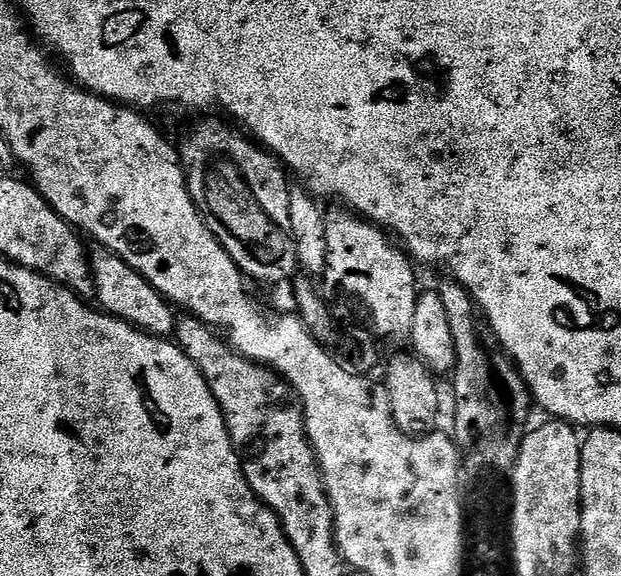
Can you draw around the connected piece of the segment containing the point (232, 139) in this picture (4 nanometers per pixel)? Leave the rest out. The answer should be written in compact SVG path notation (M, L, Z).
M202 117L198 124L193 124L191 128L194 133L194 141L188 147L180 147L180 158L182 170L186 172L186 183L190 186L190 196L194 199L194 204L198 207L204 201L204 165L210 153L214 151L230 151L248 179L252 181L252 187L258 195L258 199L264 203L266 211L284 227L291 227L288 222L288 201L292 183L286 180L288 176L287 168L277 155L267 151L261 143L255 141L245 130L239 129L233 122L222 119L210 119L214 117Z

